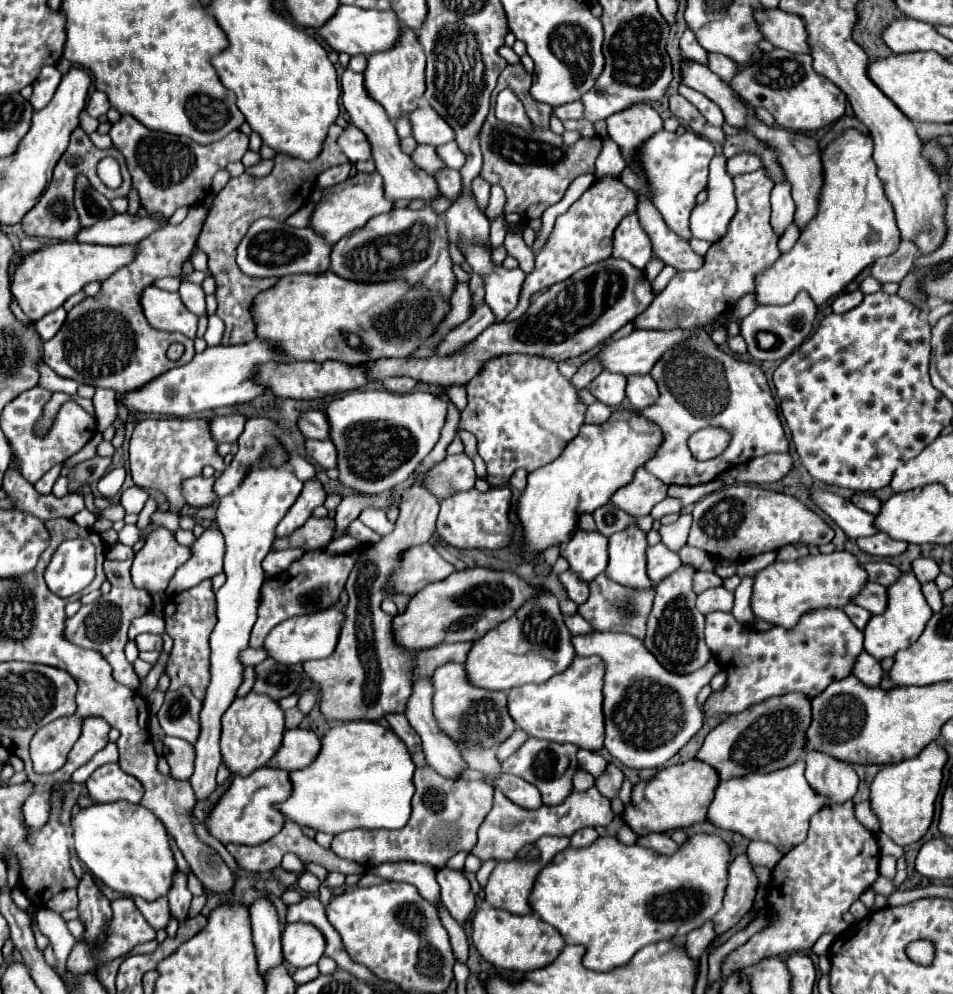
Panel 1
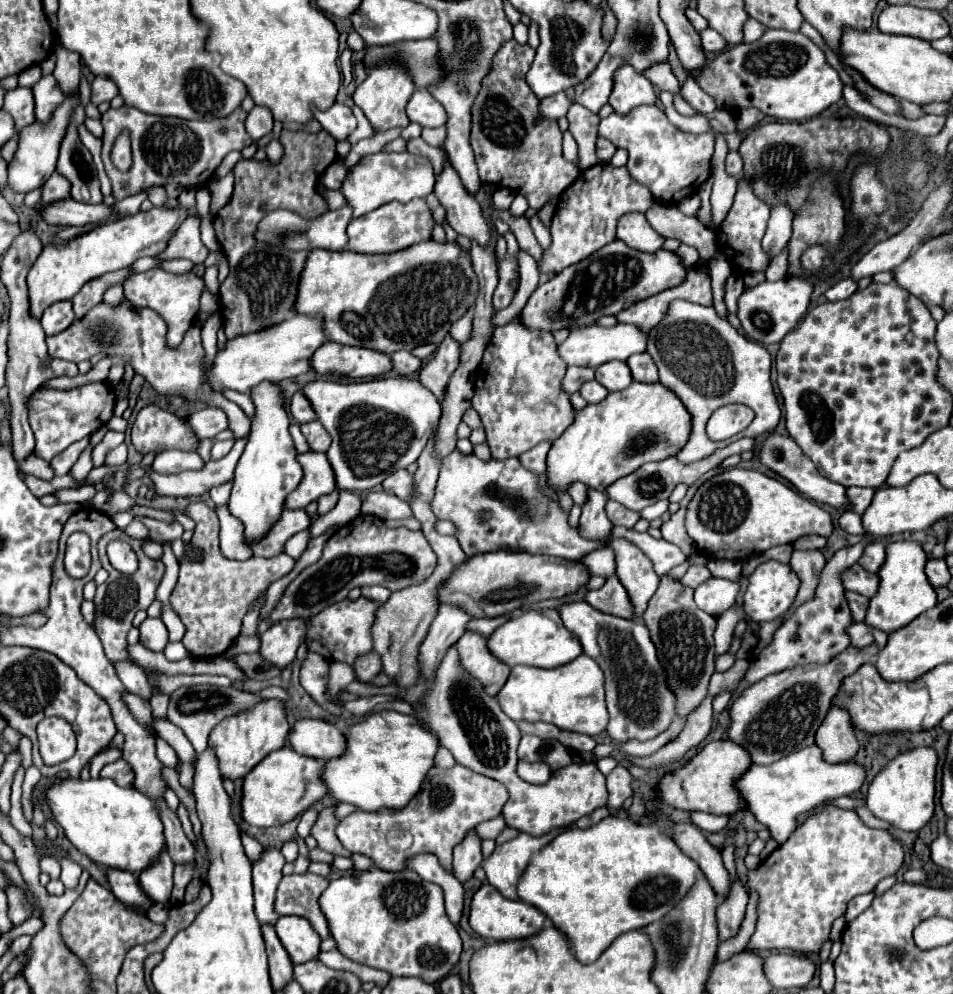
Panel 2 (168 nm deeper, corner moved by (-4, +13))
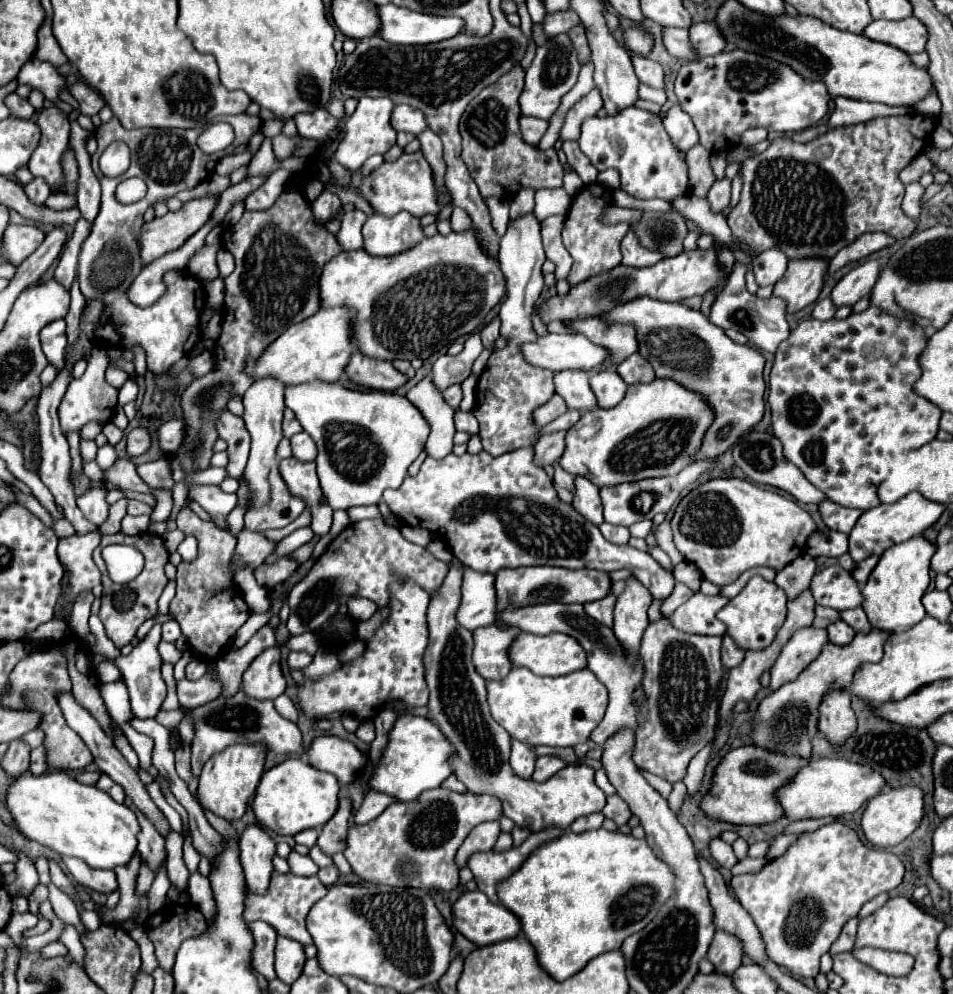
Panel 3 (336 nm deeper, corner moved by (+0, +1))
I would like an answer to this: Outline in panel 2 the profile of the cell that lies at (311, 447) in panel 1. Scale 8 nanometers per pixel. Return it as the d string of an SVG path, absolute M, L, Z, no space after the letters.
M318 420L302 424L300 428L302 428L302 434L304 434L310 450L314 450L314 452L326 452L328 450L330 436L328 436L328 432L322 428L322 424Z

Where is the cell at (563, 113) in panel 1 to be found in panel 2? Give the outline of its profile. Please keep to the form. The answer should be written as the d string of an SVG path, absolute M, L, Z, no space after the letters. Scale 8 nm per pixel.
M564 92L556 94L556 96L548 96L544 100L540 100L540 108L538 108L538 116L546 118L546 120L558 120L562 116L566 116L568 108L570 108L570 100Z

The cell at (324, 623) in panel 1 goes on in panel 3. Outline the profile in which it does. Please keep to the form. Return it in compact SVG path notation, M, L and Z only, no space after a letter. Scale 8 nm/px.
M266 648L260 656L252 660L248 670L242 676L240 686L246 696L258 700L274 700L286 690L286 680L280 668L280 648Z

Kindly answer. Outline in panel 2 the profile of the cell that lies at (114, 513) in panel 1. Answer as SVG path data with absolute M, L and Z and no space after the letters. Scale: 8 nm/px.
M83 484L79 488L61 489L53 495L60 503L79 503L91 500L97 493L97 490L92 485Z

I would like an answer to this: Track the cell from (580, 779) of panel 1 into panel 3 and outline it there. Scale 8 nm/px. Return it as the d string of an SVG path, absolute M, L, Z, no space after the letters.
M668 616L650 622L640 644L644 662L644 690L648 700L642 708L640 728L632 760L638 768L648 770L668 782L678 782L686 774L688 762L712 738L716 716L716 690L722 674L720 662L722 636L696 636L678 630Z

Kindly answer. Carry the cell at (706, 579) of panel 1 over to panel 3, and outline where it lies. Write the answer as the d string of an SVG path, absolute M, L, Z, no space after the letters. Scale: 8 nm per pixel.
M676 584L676 588L674 588L674 592L664 600L664 604L662 604L662 614L666 614L666 616L670 616L680 604L684 604L688 598L692 598L694 596L694 590L690 590L686 584Z

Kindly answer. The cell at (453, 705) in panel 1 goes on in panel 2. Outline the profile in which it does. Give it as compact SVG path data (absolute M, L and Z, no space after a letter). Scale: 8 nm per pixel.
M466 632L458 642L458 652L462 658L462 666L466 672L470 672L474 678L482 682L486 692L490 696L496 696L502 684L508 680L510 666L494 658L488 650L488 638L476 634L476 632Z

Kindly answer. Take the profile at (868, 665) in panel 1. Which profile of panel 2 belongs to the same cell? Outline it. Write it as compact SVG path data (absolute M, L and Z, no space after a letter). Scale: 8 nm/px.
M852 622L848 628L848 636L850 636L850 642L854 648L864 648L874 642L870 628L864 622Z

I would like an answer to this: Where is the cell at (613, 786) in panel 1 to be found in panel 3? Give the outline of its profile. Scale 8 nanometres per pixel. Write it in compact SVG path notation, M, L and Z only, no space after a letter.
M614 794L614 796L608 796L608 798L606 798L606 806L604 806L602 814L604 814L606 818L614 820L618 826L624 826L624 824L628 822L628 818L632 816L632 812L630 812L628 804L626 804L618 794Z

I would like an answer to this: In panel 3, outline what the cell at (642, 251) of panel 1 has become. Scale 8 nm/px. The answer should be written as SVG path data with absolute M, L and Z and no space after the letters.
M630 230L624 238L622 238L622 262L626 266L636 266L636 268L642 268L642 266L652 266L656 262L660 262L664 258L662 252L656 252L656 250L648 250L640 244L638 236L634 234L634 230Z

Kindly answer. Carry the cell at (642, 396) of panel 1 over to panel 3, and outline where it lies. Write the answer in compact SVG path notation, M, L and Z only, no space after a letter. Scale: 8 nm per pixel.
M632 354L622 364L618 364L616 372L622 376L626 384L640 384L640 382L652 382L656 376L652 372L652 366L648 360L644 360L640 354Z

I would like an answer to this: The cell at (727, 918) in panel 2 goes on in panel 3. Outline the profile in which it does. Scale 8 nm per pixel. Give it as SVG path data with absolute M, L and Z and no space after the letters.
M718 930L712 948L708 950L708 960L716 966L716 972L732 974L742 964L742 942L736 936Z

